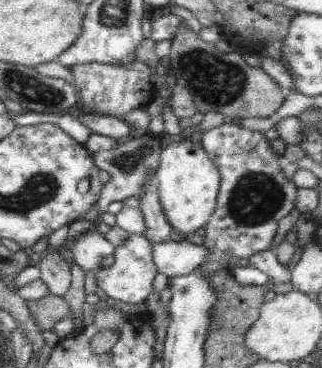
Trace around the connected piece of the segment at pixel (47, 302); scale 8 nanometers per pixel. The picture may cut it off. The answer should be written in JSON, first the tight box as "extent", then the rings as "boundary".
{"extent":[27,294,71,331],"boundary":[[[48,294],[38,300],[27,300],[27,304],[33,313],[36,324],[43,331],[52,330],[58,321],[62,321],[71,315],[70,305],[62,296]]]}

